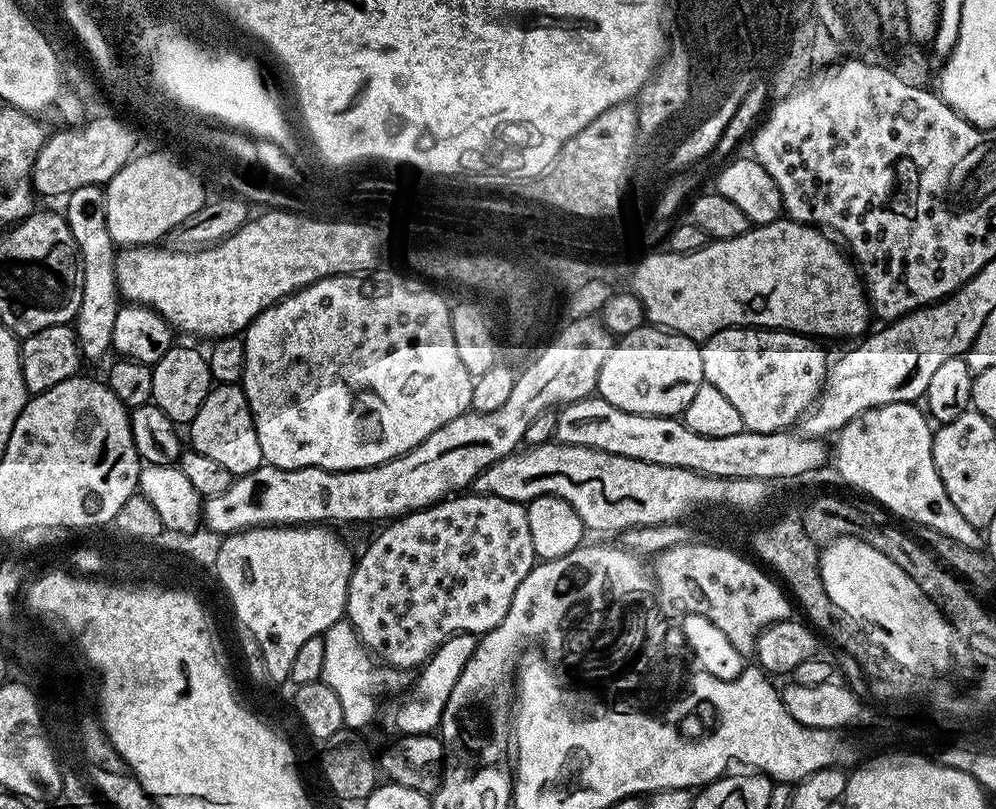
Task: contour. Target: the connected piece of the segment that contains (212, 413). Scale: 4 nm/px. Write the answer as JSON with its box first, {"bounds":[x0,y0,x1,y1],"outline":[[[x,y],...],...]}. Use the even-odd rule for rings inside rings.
{"bounds":[186,384,264,477],"outline":[[[234,384],[213,387],[192,423],[187,425],[186,436],[187,432],[192,439],[191,451],[206,454],[206,458],[214,458],[214,462],[226,466],[226,470],[230,470],[233,477],[245,476],[250,470],[259,468],[264,463],[256,424],[252,421],[252,411],[248,409],[243,387]]]}

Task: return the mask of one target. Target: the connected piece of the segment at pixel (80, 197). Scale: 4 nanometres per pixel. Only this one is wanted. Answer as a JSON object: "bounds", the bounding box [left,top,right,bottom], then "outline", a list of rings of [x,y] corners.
{"bounds":[62,185,122,360],"outline":[[[101,185],[78,186],[78,190],[68,193],[66,203],[68,205],[62,208],[62,214],[68,220],[70,234],[74,234],[84,273],[84,293],[74,321],[74,331],[76,339],[80,341],[81,353],[87,359],[89,356],[96,360],[99,356],[109,355],[114,318],[122,307],[116,287],[115,259],[118,254],[106,230],[106,198]]]}

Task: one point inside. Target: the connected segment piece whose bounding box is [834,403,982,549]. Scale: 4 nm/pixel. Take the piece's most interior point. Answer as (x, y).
(887, 451)

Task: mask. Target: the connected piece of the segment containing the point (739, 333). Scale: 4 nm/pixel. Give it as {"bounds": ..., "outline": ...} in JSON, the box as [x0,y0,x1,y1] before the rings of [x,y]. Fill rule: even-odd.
{"bounds":[700,326,829,432],"outline":[[[733,326],[715,332],[700,344],[702,374],[707,383],[714,385],[730,398],[730,402],[742,414],[745,429],[750,432],[783,432],[791,429],[815,401],[829,367],[819,343],[809,337],[787,330],[777,330],[772,336],[752,336],[751,326]],[[752,360],[764,360],[764,366],[755,368]]]}

